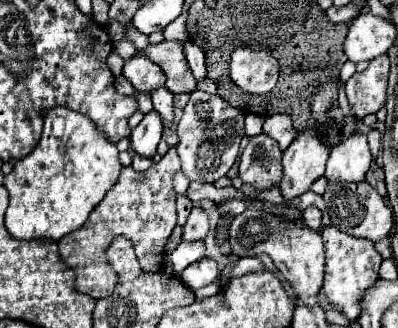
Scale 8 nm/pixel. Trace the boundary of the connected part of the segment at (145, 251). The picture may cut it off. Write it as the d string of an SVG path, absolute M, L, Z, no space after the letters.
M175 146L167 150L167 154L153 164L145 172L137 172L133 166L123 166L119 180L105 194L105 198L93 208L87 222L73 230L71 234L59 240L61 260L75 270L77 274L77 290L89 294L91 298L107 298L111 296L117 274L105 262L105 250L113 236L123 234L133 242L135 254L139 258L141 270L157 272L163 264L163 248L167 238L175 228L175 200L177 194L173 190L173 176L181 170L181 162Z

